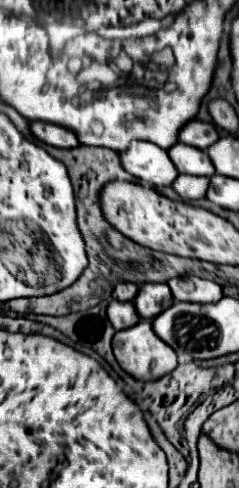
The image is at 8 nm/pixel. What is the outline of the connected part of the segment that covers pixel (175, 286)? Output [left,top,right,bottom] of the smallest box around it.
[168,274,222,302]

